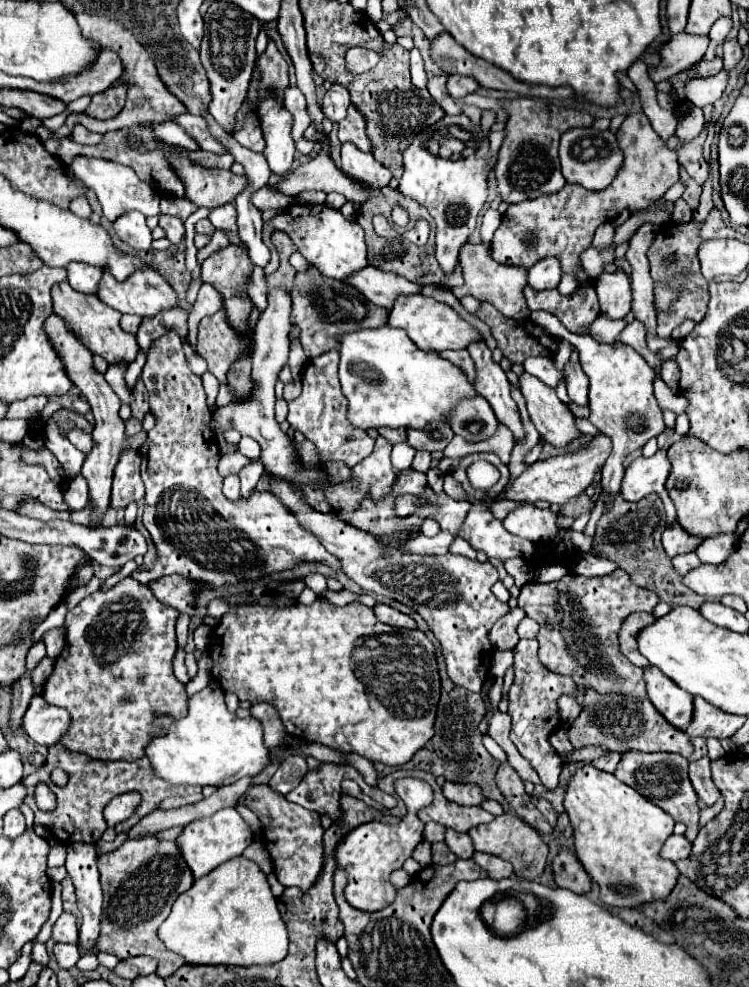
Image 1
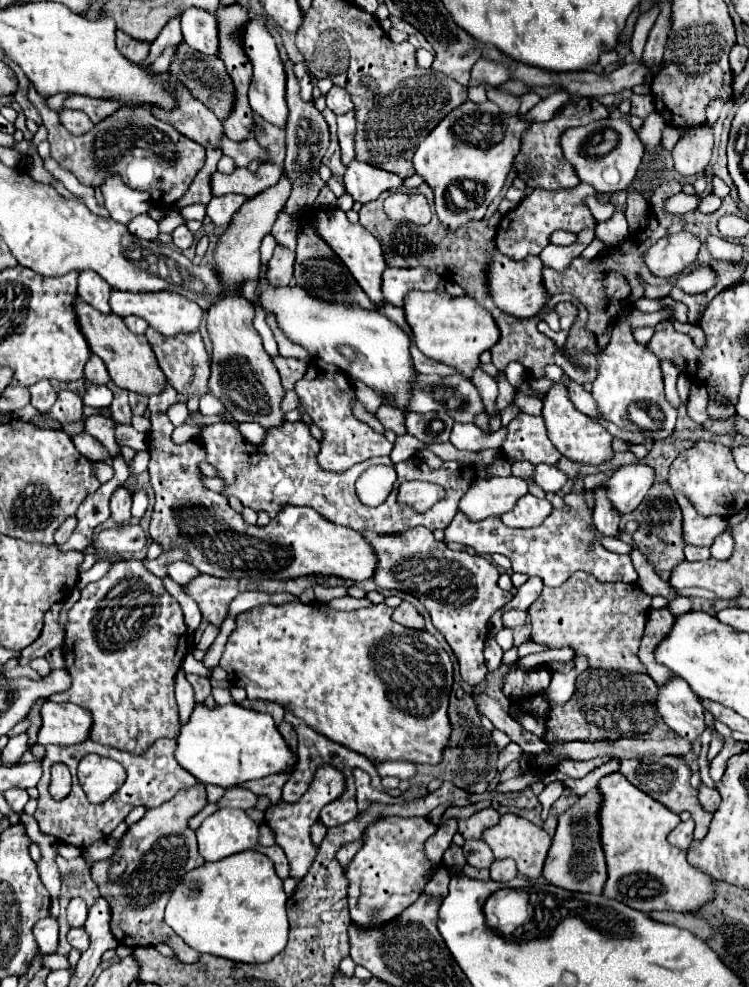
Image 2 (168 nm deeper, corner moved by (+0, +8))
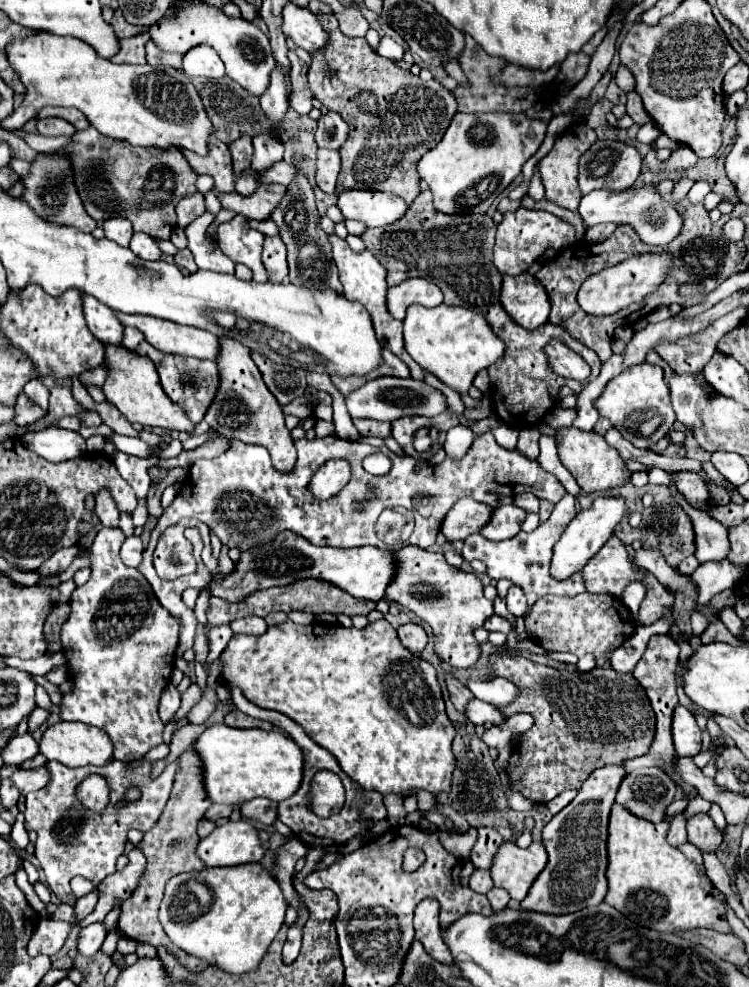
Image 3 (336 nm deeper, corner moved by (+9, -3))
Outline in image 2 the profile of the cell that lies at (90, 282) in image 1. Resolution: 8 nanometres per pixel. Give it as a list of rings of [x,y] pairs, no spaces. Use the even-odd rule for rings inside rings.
[[[78,272],[78,296],[104,314],[110,312],[110,290],[112,288],[108,288],[108,284],[104,284],[104,280],[100,280],[94,272]]]

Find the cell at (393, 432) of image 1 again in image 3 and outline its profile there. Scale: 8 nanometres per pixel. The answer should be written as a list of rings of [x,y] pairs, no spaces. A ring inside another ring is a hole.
[[[353,419],[357,431],[361,435],[369,435],[369,437],[381,437],[387,439],[391,437],[391,423],[383,423],[383,421],[373,421],[373,419]]]

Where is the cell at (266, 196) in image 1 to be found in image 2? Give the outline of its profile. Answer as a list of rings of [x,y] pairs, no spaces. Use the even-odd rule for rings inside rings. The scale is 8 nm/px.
[[[236,194],[212,198],[206,206],[206,214],[216,226],[226,226],[232,218],[232,212],[237,212],[244,202],[246,196],[236,196]]]

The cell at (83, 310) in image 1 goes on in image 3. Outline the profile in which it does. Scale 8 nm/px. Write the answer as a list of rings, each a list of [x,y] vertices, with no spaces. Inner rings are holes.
[[[107,345],[105,349],[107,349],[105,365],[109,365],[111,371],[103,385],[103,393],[105,393],[107,401],[113,403],[127,417],[129,423],[141,423],[143,427],[161,427],[161,429],[169,429],[169,431],[185,431],[189,435],[195,431],[195,423],[191,423],[191,419],[187,419],[187,415],[181,411],[181,407],[171,403],[171,399],[161,389],[157,369],[151,363],[151,359],[139,357],[125,347]]]

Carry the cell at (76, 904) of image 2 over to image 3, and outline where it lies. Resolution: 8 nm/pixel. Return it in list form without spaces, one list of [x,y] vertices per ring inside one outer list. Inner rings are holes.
[[[91,891],[91,893],[83,895],[83,897],[79,897],[79,901],[75,905],[75,919],[85,919],[95,909],[97,899],[99,899],[99,893],[97,891],[95,893]]]

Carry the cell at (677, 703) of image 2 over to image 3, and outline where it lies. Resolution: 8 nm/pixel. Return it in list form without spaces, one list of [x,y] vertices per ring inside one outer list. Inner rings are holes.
[[[683,705],[673,715],[673,741],[679,757],[695,757],[701,751],[701,729]]]

